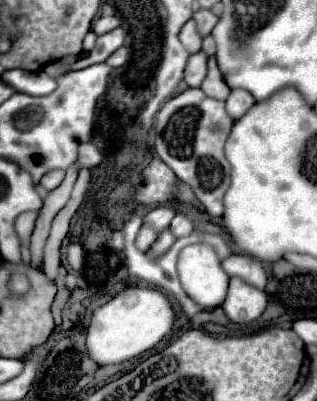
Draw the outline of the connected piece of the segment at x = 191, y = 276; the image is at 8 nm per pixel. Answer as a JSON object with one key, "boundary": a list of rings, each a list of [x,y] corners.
{"boundary":[[[208,243],[188,245],[180,253],[178,275],[184,291],[206,309],[218,307],[226,297],[230,277],[222,271],[222,259]]]}

